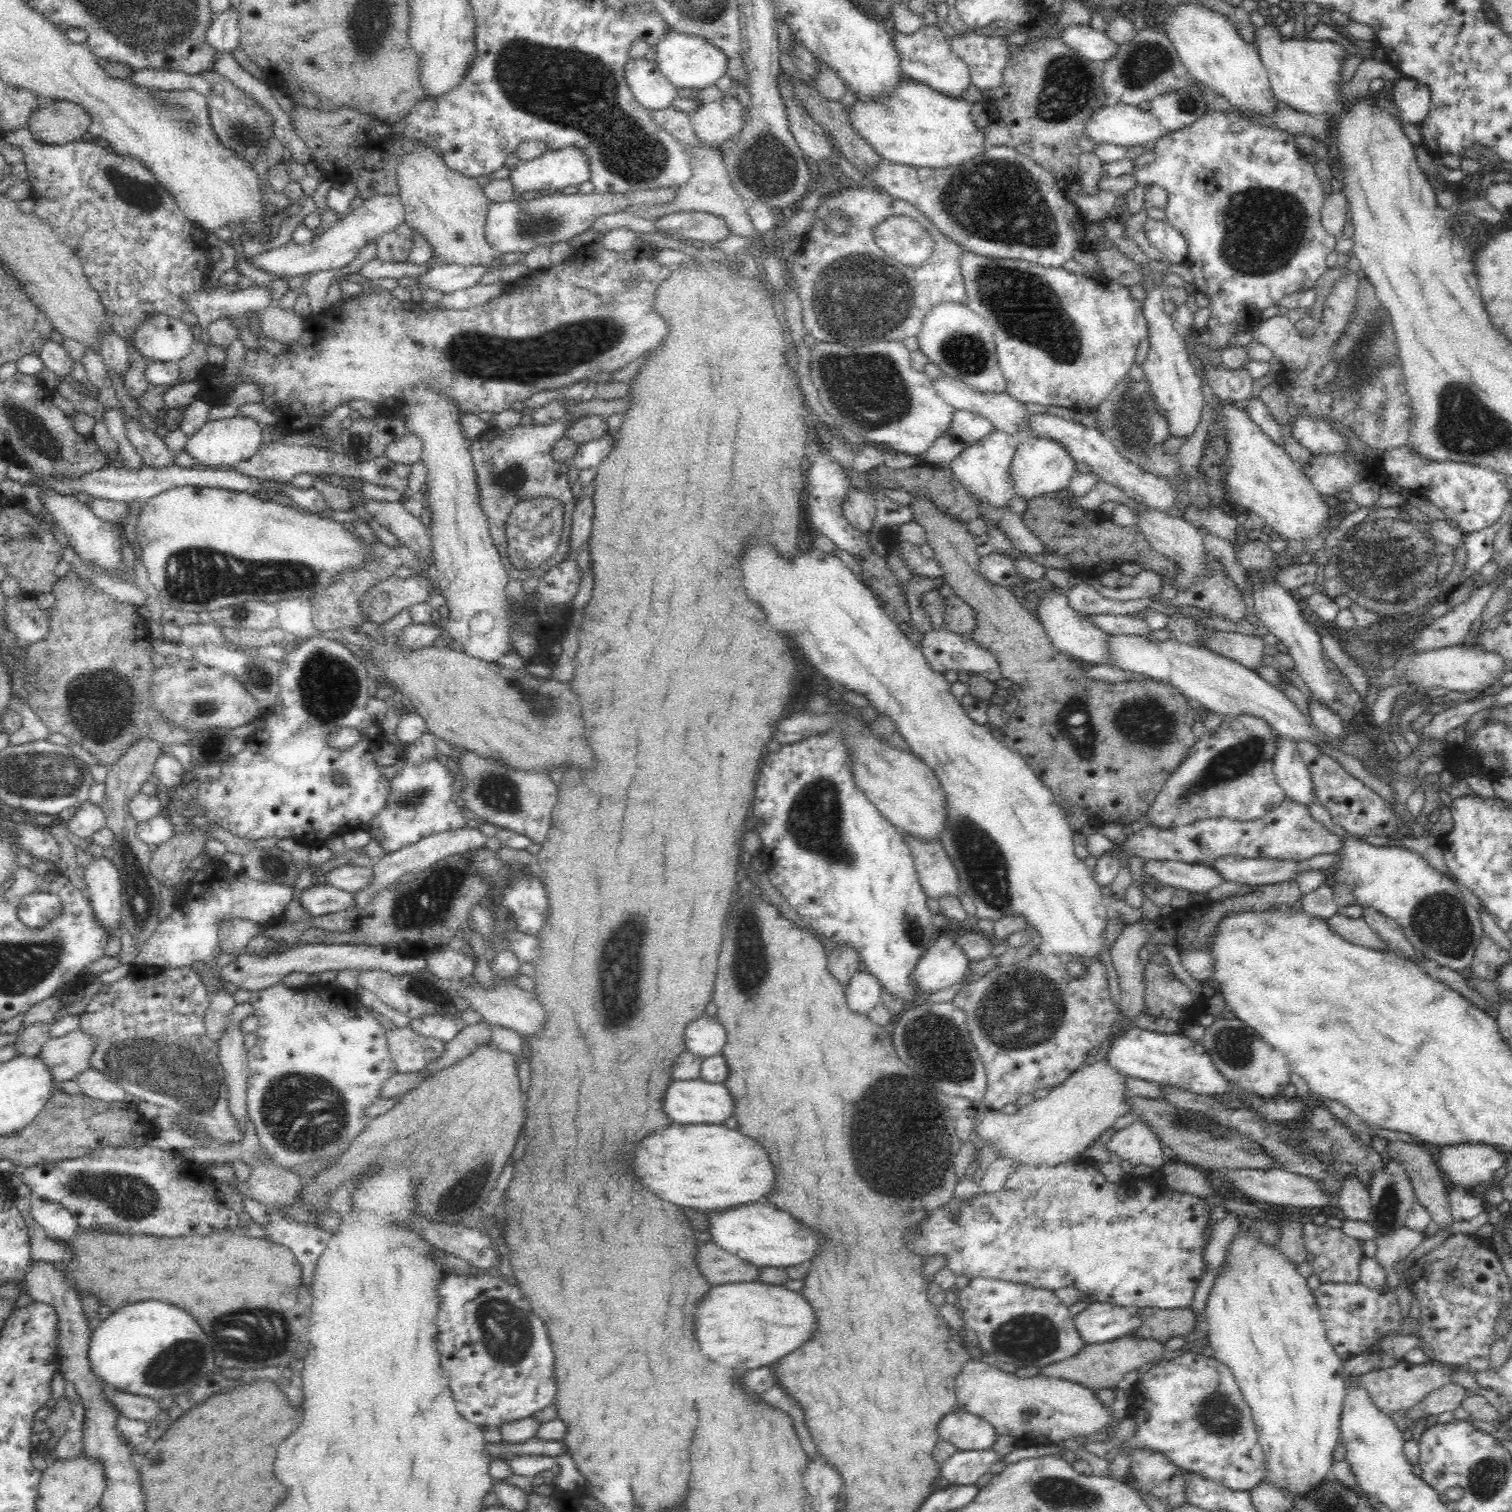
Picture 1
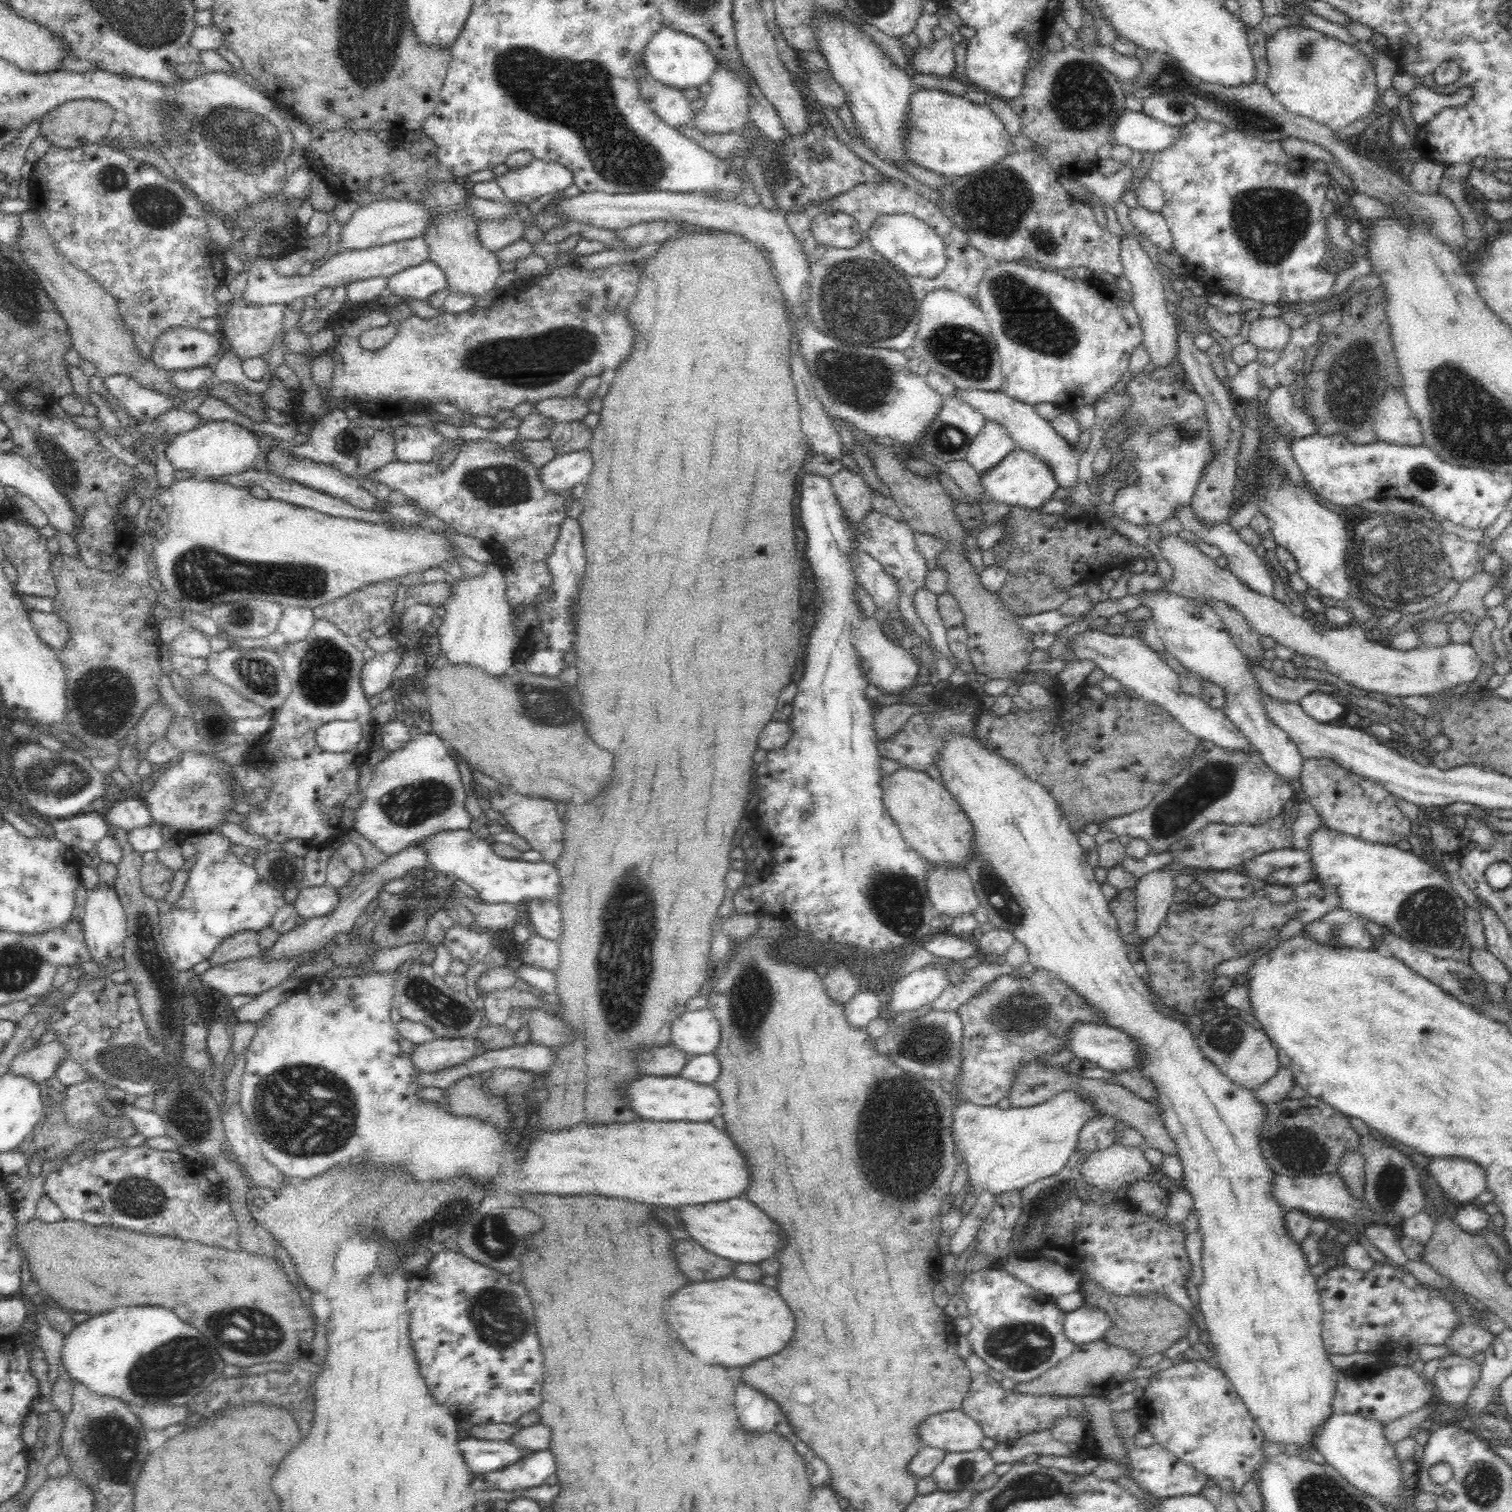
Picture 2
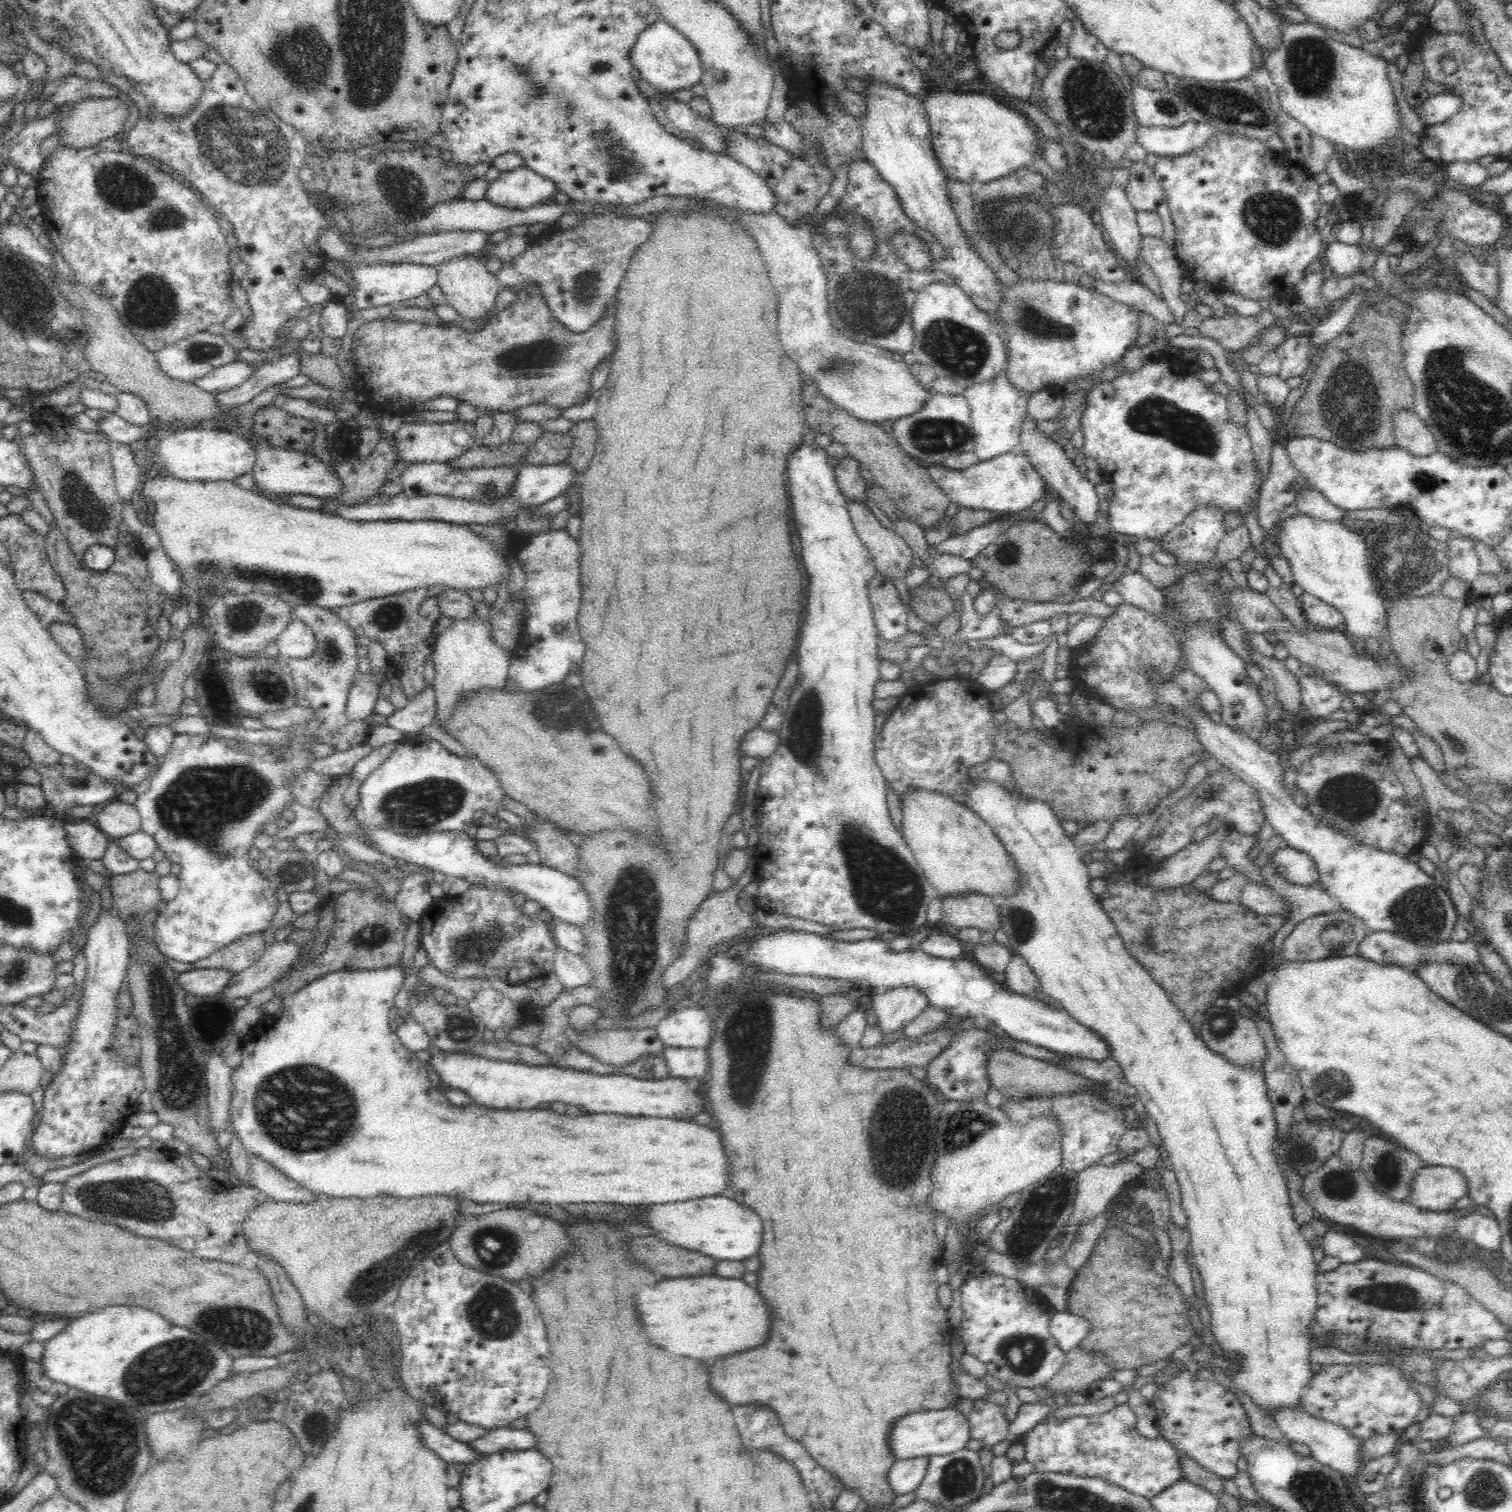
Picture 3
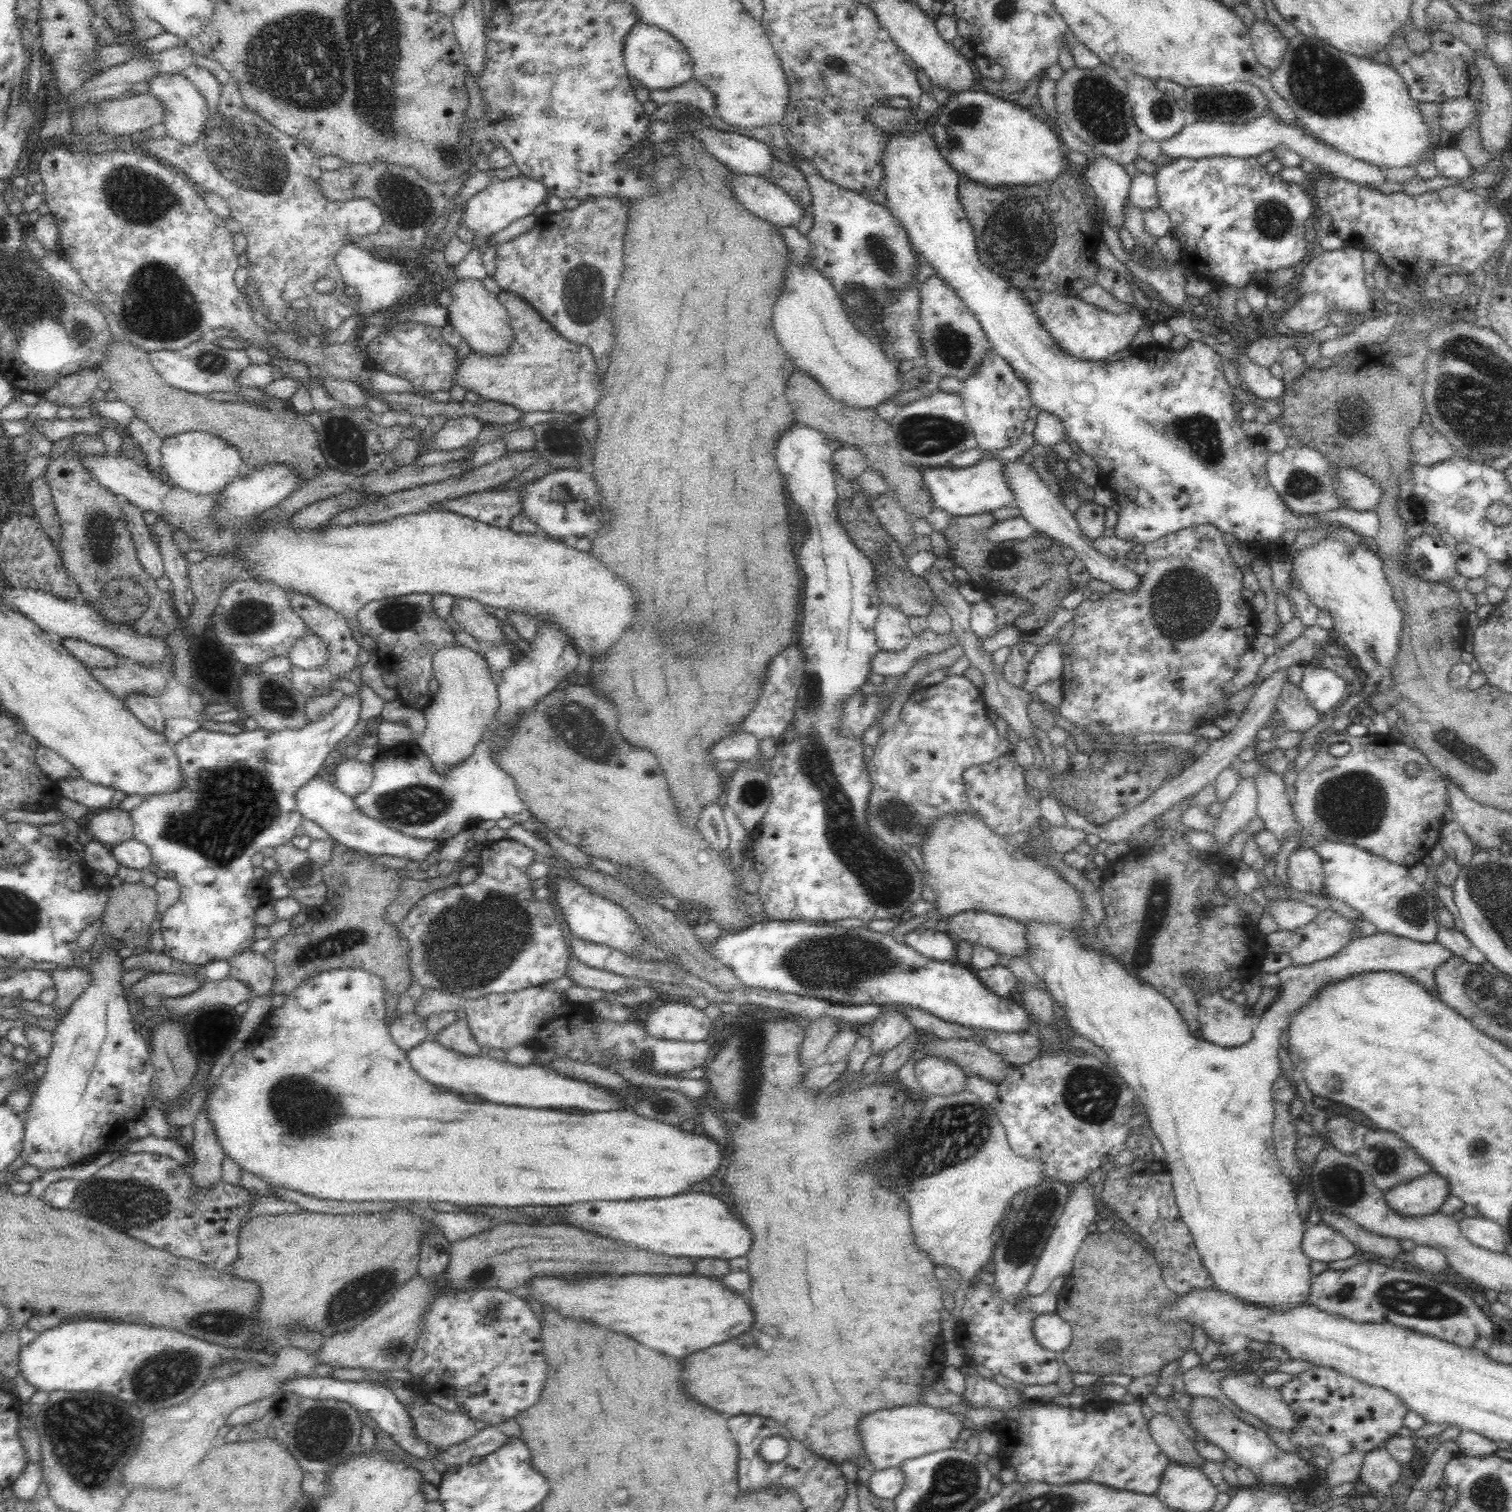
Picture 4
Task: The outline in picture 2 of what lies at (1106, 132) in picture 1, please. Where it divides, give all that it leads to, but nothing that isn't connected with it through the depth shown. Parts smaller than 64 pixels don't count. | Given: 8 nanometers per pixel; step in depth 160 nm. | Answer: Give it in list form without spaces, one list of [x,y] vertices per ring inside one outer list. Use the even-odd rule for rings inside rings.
[[[1126,109],[1112,125],[1111,135],[1116,145],[1129,146],[1134,151],[1157,153],[1170,148],[1183,133],[1183,126],[1160,122],[1142,111]]]

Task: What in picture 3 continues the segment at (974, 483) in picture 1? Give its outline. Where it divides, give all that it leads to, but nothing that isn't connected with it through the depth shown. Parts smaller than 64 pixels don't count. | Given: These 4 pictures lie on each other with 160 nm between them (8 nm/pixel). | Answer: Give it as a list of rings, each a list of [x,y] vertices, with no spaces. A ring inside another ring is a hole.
[[[1007,371],[998,372],[992,380],[971,384],[962,392],[970,407],[970,432],[975,442],[973,451],[980,460],[990,460],[1008,451],[1017,451],[1023,420],[1028,416],[1029,396],[1025,390],[1016,388],[1007,377]]]

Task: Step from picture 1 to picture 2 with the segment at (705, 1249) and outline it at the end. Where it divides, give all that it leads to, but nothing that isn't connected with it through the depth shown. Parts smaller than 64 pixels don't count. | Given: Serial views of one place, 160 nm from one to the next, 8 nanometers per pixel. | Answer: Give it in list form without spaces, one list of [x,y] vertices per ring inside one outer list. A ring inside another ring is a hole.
[[[690,1240],[674,1244],[674,1258],[680,1270],[686,1274],[686,1278],[698,1282],[730,1277],[736,1266],[734,1261],[710,1254],[702,1246]]]

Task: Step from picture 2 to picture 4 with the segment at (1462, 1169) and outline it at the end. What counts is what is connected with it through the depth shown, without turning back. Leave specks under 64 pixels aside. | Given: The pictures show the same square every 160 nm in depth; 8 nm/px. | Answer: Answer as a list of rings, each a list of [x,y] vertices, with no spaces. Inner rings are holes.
[[[1435,1172],[1383,1192],[1387,1206],[1399,1216],[1426,1216],[1439,1213],[1449,1195],[1449,1184]]]

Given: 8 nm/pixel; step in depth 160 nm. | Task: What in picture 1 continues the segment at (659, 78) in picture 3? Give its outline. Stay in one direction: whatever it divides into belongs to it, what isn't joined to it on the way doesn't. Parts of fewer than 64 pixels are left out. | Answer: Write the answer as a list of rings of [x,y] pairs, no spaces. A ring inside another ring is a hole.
[[[668,29],[664,36],[653,46],[654,51],[650,59],[658,65],[658,70],[677,89],[702,89],[716,84],[716,80],[726,74],[728,59],[726,55],[699,35],[687,35]]]

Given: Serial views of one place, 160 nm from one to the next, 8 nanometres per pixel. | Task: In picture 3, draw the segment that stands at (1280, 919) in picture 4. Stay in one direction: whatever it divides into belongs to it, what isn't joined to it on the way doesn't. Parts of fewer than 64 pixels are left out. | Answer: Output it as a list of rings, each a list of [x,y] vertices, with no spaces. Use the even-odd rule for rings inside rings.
[[[1248,882],[1244,886],[1242,894],[1240,894],[1240,900],[1242,901],[1244,908],[1247,910],[1252,909],[1258,915],[1282,915],[1284,921],[1287,921],[1288,919],[1291,919],[1293,914],[1291,904],[1266,885],[1258,885]]]

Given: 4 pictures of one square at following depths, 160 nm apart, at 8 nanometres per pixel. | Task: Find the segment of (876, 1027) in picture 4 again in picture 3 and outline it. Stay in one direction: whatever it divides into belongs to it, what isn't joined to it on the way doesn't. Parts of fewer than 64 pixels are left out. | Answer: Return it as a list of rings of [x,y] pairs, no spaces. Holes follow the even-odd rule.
[[[916,987],[893,988],[871,995],[872,1021],[880,1028],[882,1036],[903,1030],[928,1007],[928,999]]]

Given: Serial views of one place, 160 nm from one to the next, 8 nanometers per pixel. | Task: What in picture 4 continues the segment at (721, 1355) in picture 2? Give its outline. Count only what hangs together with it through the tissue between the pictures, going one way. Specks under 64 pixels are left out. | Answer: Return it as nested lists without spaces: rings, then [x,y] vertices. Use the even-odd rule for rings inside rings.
[[[628,1274],[628,1276],[616,1276],[616,1278],[610,1278],[610,1276],[600,1276],[600,1278],[590,1278],[590,1280],[578,1280],[578,1278],[574,1278],[572,1282],[568,1282],[568,1278],[556,1278],[556,1276],[534,1276],[534,1278],[530,1278],[524,1286],[525,1293],[523,1294],[522,1299],[531,1304],[533,1302],[538,1303],[542,1306],[542,1308],[552,1308],[556,1310],[558,1308],[558,1312],[562,1314],[562,1316],[566,1316],[566,1318],[576,1318],[576,1320],[584,1320],[584,1322],[592,1322],[592,1324],[598,1324],[598,1326],[604,1326],[604,1328],[608,1328],[608,1330],[614,1330],[614,1332],[622,1332],[622,1334],[626,1334],[626,1336],[630,1336],[630,1338],[634,1338],[634,1340],[638,1340],[640,1344],[644,1344],[646,1348],[654,1348],[654,1350],[660,1350],[660,1352],[666,1352],[666,1354],[670,1354],[670,1356],[688,1356],[688,1354],[692,1354],[692,1352],[696,1352],[696,1350],[702,1350],[702,1348],[708,1348],[710,1346],[714,1346],[714,1344],[720,1344],[721,1342],[725,1342],[726,1340],[730,1340],[730,1338],[734,1338],[734,1336],[738,1336],[738,1334],[742,1334],[742,1332],[746,1332],[751,1328],[751,1325],[754,1323],[754,1316],[751,1312],[751,1309],[748,1305],[747,1297],[742,1297],[742,1295],[738,1295],[738,1293],[734,1293],[732,1289],[722,1285],[718,1279],[713,1277],[702,1276],[698,1274],[690,1274],[690,1275],[660,1275],[660,1274]]]

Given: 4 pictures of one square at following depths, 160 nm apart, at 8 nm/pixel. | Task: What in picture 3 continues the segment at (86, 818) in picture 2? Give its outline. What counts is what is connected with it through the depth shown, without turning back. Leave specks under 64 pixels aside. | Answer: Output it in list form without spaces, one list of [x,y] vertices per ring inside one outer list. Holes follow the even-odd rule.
[[[65,822],[66,841],[82,862],[100,860],[110,839],[104,835],[92,822]]]

